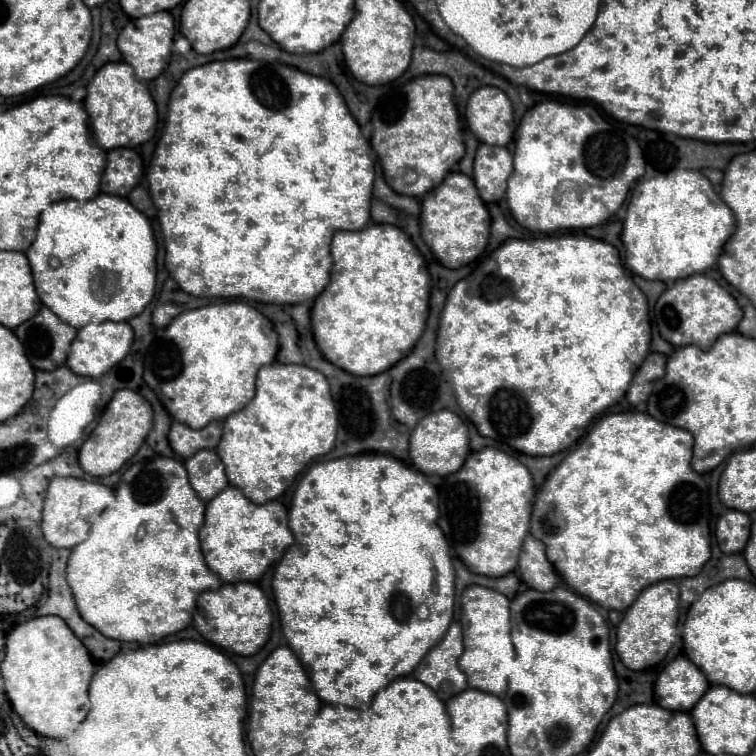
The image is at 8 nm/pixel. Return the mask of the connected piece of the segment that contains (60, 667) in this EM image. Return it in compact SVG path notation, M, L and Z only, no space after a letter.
M46 615L20 623L6 637L6 657L2 663L5 694L22 721L42 737L62 739L76 731L90 711L88 685L95 661L82 641L56 615Z

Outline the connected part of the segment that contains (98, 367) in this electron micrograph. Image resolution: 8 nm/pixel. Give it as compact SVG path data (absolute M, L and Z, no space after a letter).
M104 321L104 323L90 323L86 327L82 327L70 347L70 355L66 365L76 373L76 375L84 375L84 377L100 377L104 373L108 373L116 363L120 363L134 341L134 331L126 321Z

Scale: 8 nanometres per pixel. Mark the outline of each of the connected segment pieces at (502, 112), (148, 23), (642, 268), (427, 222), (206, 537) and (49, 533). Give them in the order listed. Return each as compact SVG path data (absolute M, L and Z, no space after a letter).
M480 87L470 95L466 121L470 131L488 145L508 145L514 133L512 103L498 87Z
M158 11L146 17L132 19L118 37L118 49L124 55L124 61L134 67L134 73L142 81L156 79L162 69L168 65L168 55L172 55L172 41L174 41L175 21L168 11Z
M700 171L662 173L638 181L632 189L622 229L626 267L644 279L658 281L676 281L704 273L716 263L734 231L736 221L730 207L726 207Z
M456 171L450 173L434 191L422 201L420 227L422 239L434 251L438 261L448 269L458 269L476 261L488 245L491 218L486 205L482 203L474 181Z
M228 485L206 505L206 521L200 529L202 553L206 565L224 583L258 581L264 571L278 563L288 547L294 545L294 537L288 529L288 511L278 501L256 505L248 501L238 487Z
M54 477L48 485L44 499L44 519L42 519L42 535L44 539L58 549L72 549L82 539L86 539L92 521L106 509L106 505L114 499L114 491L102 483L76 479L76 477Z

